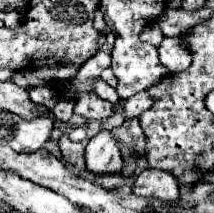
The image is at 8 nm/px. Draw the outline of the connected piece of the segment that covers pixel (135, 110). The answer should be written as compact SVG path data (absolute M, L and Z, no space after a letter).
M147 91L129 97L127 101L123 101L123 115L125 115L125 119L139 117L143 111L147 111L151 107L151 103L153 101L151 101L151 97L149 97Z

